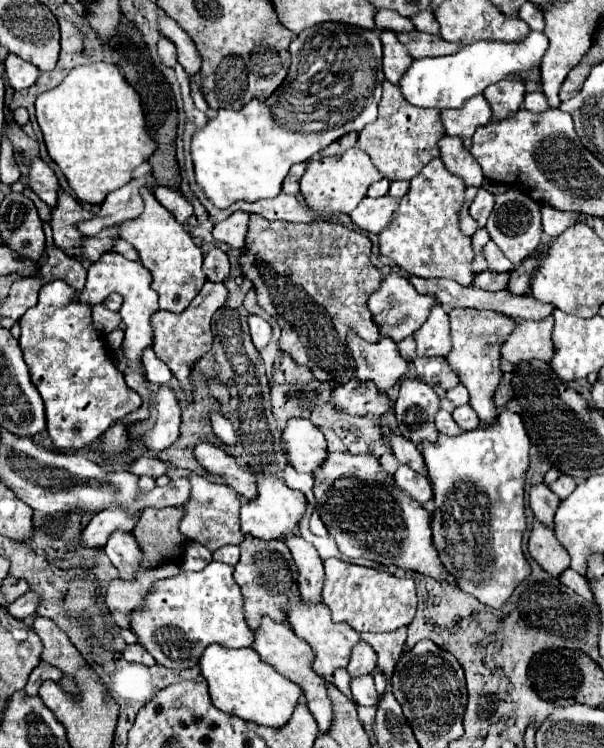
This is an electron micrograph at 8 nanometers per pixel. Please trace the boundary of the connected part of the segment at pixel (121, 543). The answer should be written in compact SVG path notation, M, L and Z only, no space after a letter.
M114 530L104 546L106 556L118 568L122 578L132 578L132 574L140 568L142 552L136 546L136 540L126 530Z

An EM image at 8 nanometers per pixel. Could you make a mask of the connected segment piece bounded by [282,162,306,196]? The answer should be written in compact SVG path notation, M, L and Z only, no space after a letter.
M306 162L292 166L292 170L288 172L288 176L284 178L284 184L282 184L282 192L284 192L284 194L296 196L296 194L300 192L300 178L302 178L304 170L306 170Z

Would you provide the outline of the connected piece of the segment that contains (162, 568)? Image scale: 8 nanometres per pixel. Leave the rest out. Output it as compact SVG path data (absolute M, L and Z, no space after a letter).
M160 564L160 566L154 566L154 568L140 568L132 580L122 580L122 578L114 578L110 580L108 584L108 590L106 590L106 606L112 614L112 620L122 626L122 628L128 628L128 618L124 612L136 608L146 590L150 590L152 582L160 580L160 578L168 578L172 574L178 574L180 568L176 564Z

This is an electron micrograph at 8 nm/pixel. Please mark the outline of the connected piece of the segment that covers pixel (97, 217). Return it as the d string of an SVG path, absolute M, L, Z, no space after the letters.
M150 174L142 180L130 180L122 188L110 192L106 196L106 200L98 206L98 210L92 214L90 220L76 224L76 230L84 238L90 238L104 228L114 226L116 222L122 222L124 218L136 218L136 214L140 214L140 210L142 210L142 198L140 198L142 186L154 188L156 182L152 182Z

